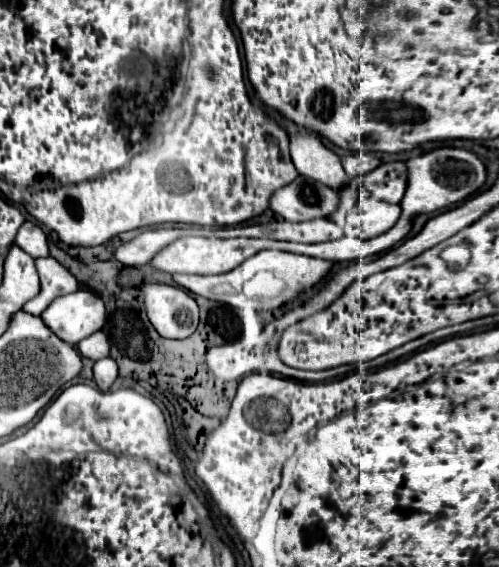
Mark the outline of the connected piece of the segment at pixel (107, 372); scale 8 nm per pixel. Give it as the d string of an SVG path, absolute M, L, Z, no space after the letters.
M110 357L94 363L94 381L102 391L108 391L116 381L116 377L118 377L118 365Z

